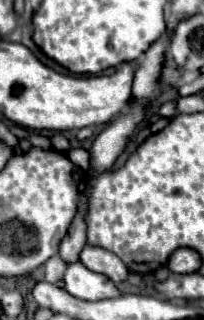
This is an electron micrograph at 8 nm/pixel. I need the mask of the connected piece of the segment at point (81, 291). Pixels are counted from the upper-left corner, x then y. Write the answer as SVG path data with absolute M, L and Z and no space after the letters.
M81 261L67 265L63 281L65 281L65 291L83 301L101 301L121 295L121 291L109 277L87 269Z

